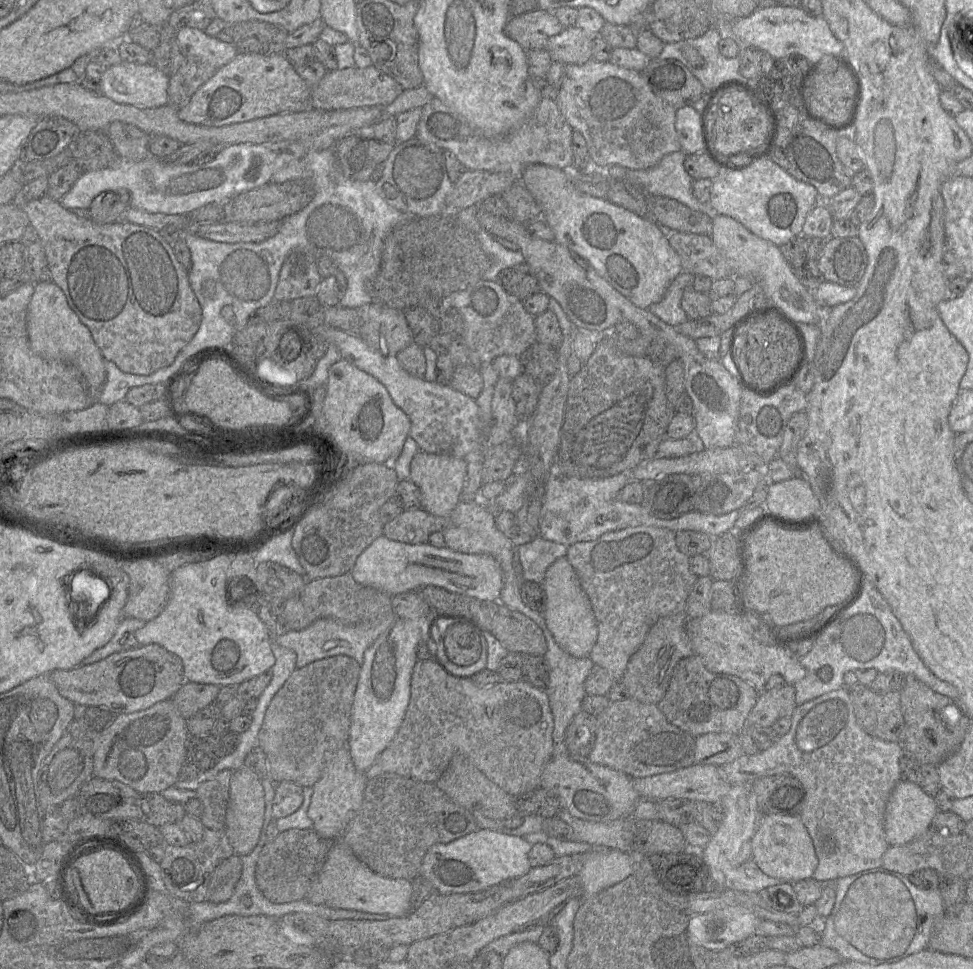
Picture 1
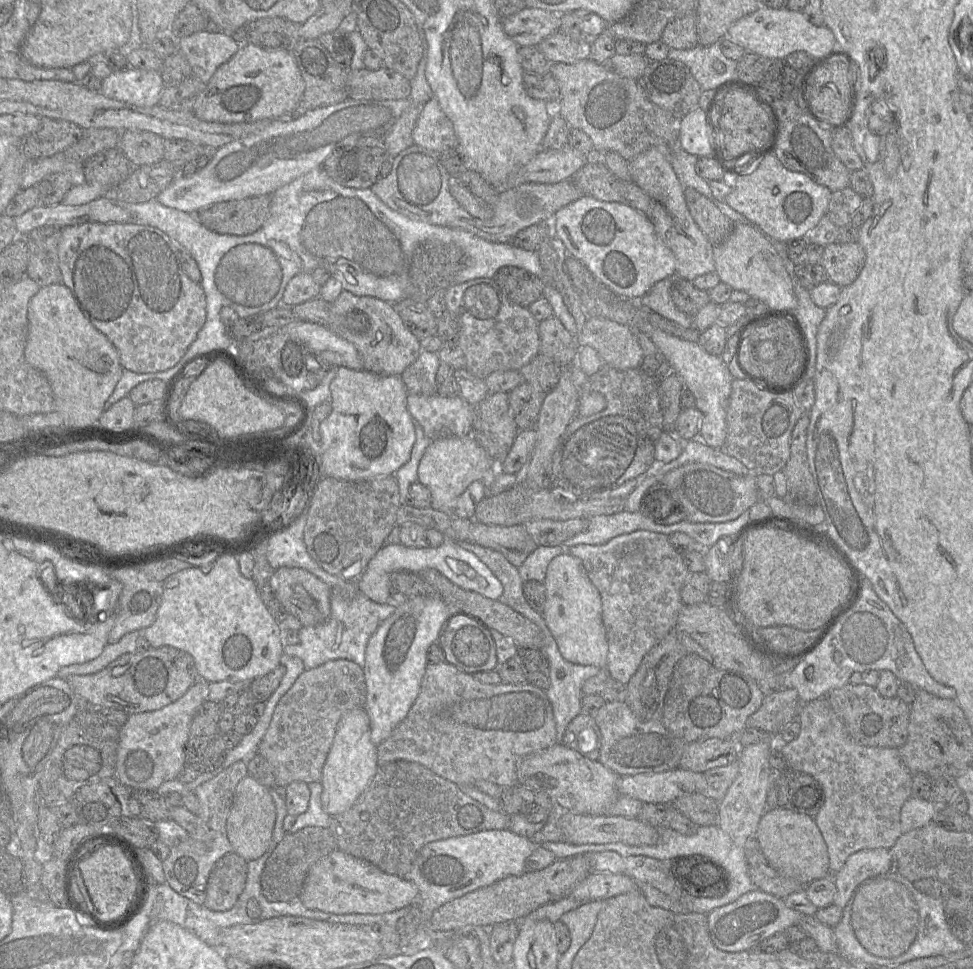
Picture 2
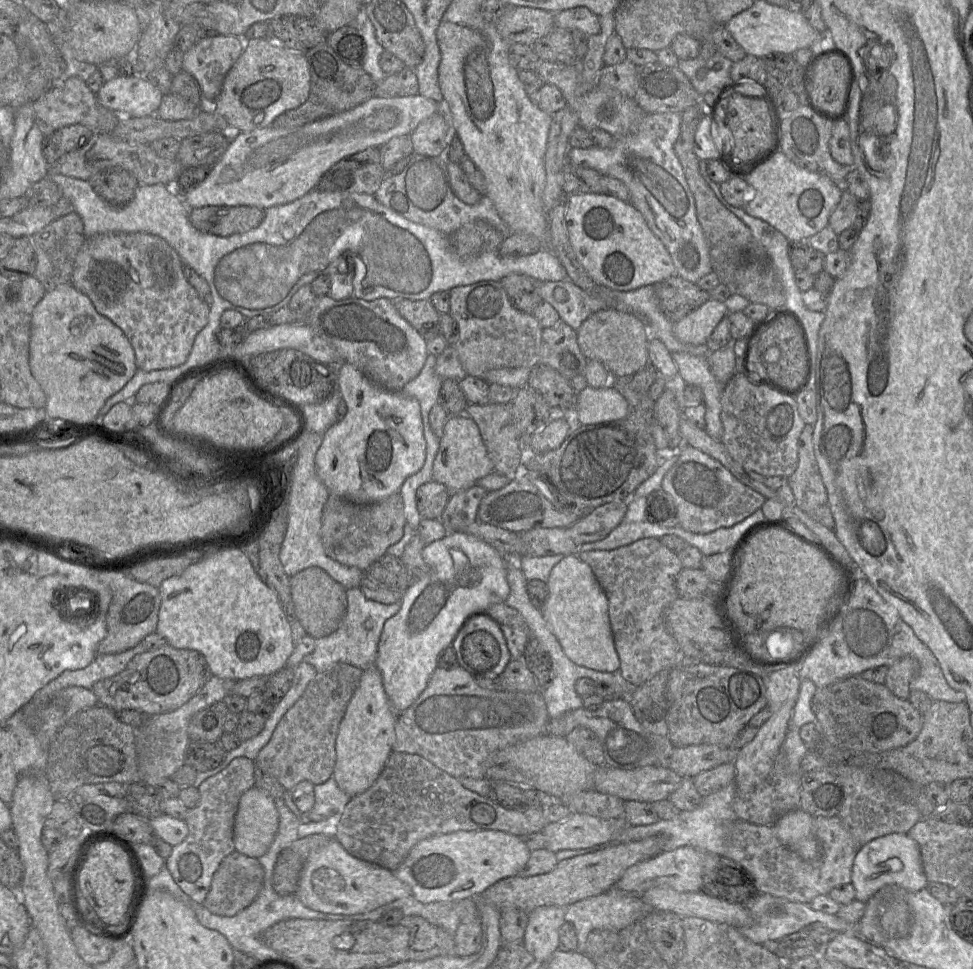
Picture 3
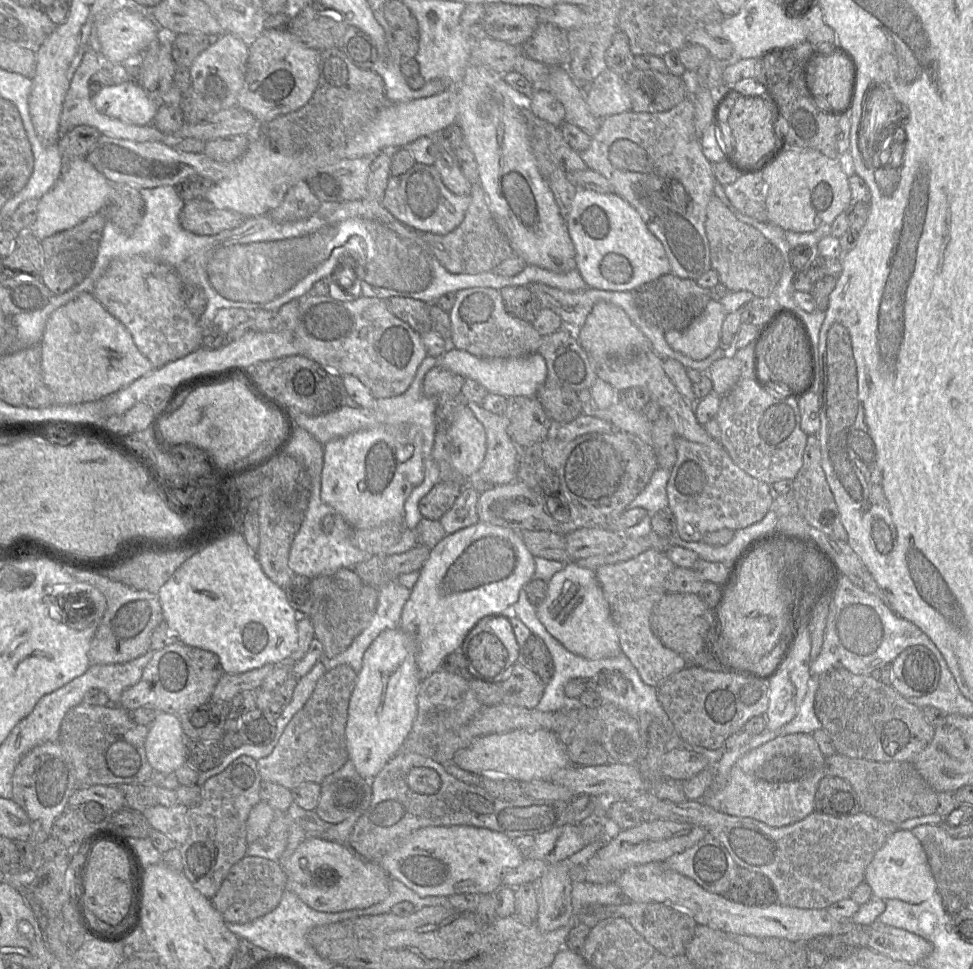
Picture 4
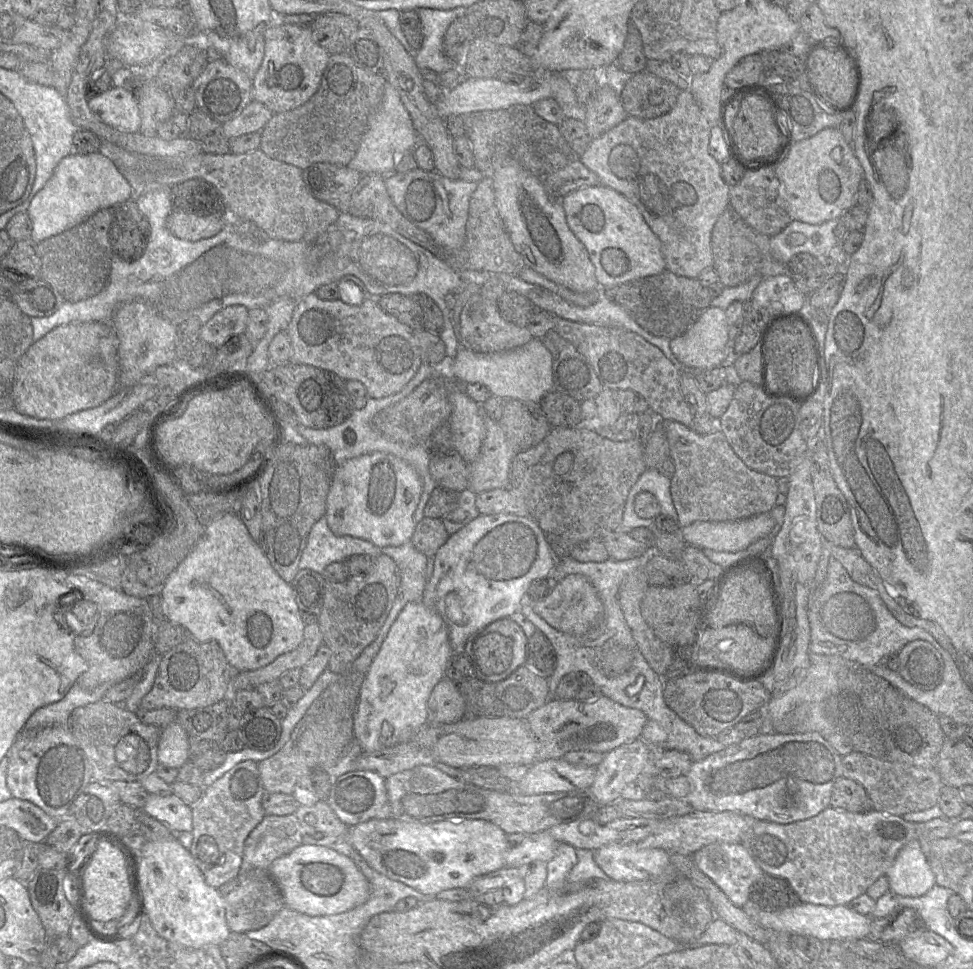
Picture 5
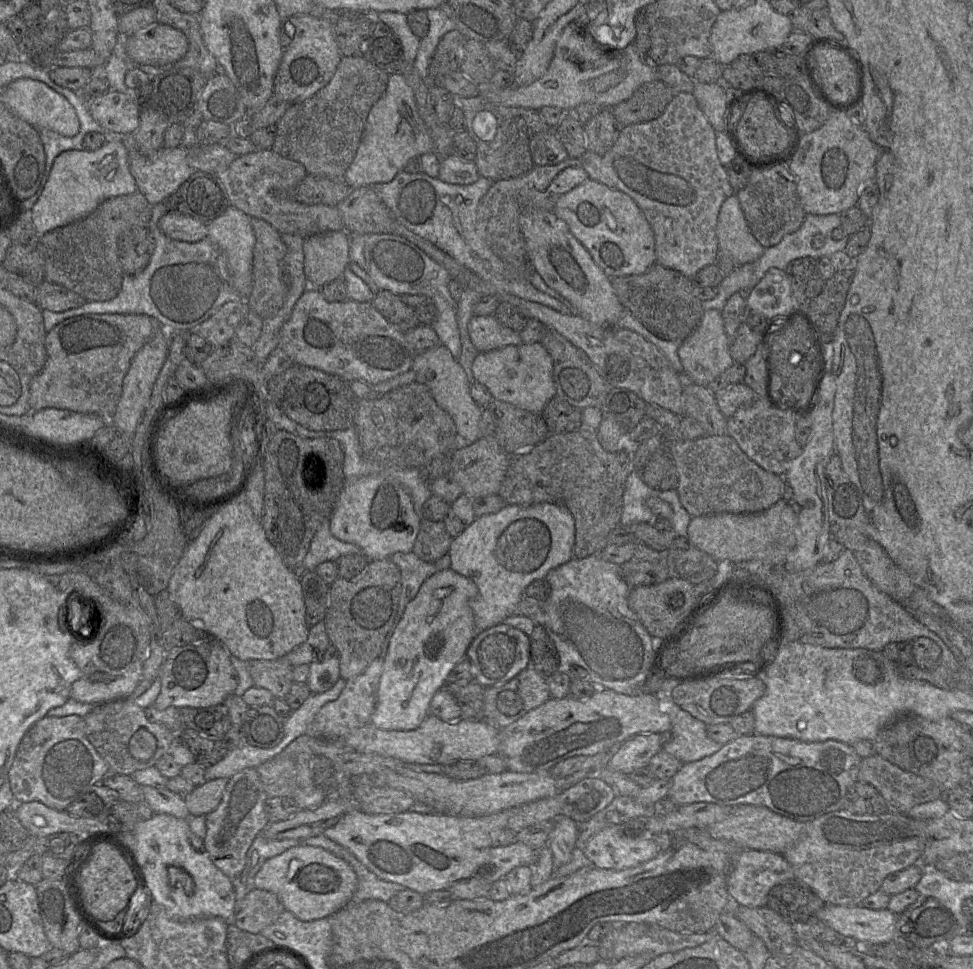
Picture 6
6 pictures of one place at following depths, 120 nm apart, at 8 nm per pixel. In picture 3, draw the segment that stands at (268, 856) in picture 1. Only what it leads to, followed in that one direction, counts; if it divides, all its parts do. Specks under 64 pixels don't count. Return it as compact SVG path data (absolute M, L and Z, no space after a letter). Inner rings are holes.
M310 834L299 837L278 854L273 870L273 889L280 896L297 895L299 880L312 852L327 845L332 837Z

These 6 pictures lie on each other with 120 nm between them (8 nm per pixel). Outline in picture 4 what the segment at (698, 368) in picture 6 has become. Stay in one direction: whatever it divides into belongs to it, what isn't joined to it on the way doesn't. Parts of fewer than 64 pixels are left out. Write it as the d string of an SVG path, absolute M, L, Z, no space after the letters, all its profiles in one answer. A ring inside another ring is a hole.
M710 300L703 313L684 331L665 333L669 346L694 359L702 360L720 347L720 334L727 315L720 301Z

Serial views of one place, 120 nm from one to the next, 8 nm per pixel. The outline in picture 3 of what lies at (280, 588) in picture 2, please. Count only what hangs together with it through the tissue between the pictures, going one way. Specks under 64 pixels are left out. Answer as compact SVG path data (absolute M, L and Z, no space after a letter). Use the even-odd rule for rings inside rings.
M310 566L290 576L291 597L295 617L314 638L320 638L334 632L347 609L346 589L336 582L325 570Z

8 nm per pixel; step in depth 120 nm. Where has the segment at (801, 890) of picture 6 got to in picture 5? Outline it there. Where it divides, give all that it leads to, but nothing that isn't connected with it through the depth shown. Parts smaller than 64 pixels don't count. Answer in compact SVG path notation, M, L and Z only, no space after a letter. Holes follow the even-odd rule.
M764 873L750 887L749 903L767 911L779 911L802 902L786 879Z

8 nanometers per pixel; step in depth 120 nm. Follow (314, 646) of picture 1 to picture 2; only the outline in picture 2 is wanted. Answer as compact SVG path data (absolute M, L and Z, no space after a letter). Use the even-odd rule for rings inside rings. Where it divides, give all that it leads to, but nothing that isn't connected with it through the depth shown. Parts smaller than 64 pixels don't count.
M361 591L351 601L344 601L342 596L331 594L329 617L317 625L302 626L298 630L299 642L286 645L283 652L289 656L299 657L303 661L305 670L337 659L350 660L363 669L369 639L379 625L395 611L396 608L386 603L378 604L371 601Z

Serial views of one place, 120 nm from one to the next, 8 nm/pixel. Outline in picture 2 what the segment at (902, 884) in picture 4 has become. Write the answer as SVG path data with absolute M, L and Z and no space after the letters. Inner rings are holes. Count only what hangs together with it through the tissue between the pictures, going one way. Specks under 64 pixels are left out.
M863 849L852 854L834 875L836 893L832 905L844 907L862 882L892 871L892 866L890 849Z

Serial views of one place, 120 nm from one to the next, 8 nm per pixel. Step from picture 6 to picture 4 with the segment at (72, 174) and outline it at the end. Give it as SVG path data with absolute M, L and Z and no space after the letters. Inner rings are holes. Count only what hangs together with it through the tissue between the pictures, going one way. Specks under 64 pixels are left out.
M85 157L66 161L60 179L39 199L37 218L31 232L42 241L56 233L71 229L88 217L103 211L112 185Z

